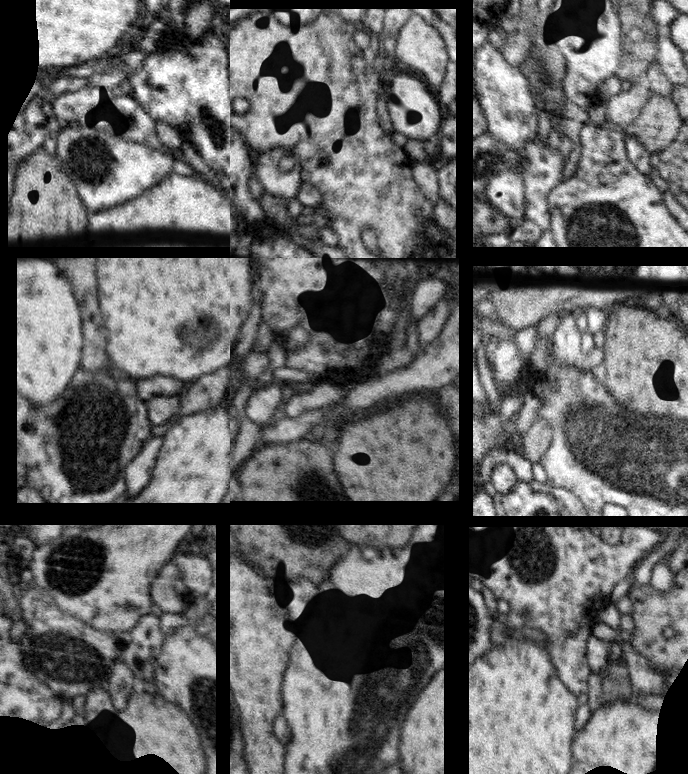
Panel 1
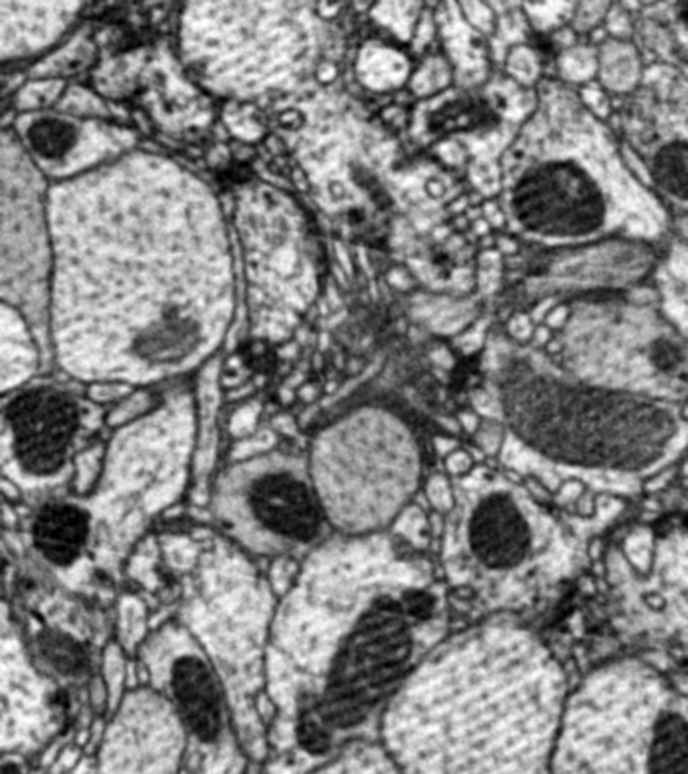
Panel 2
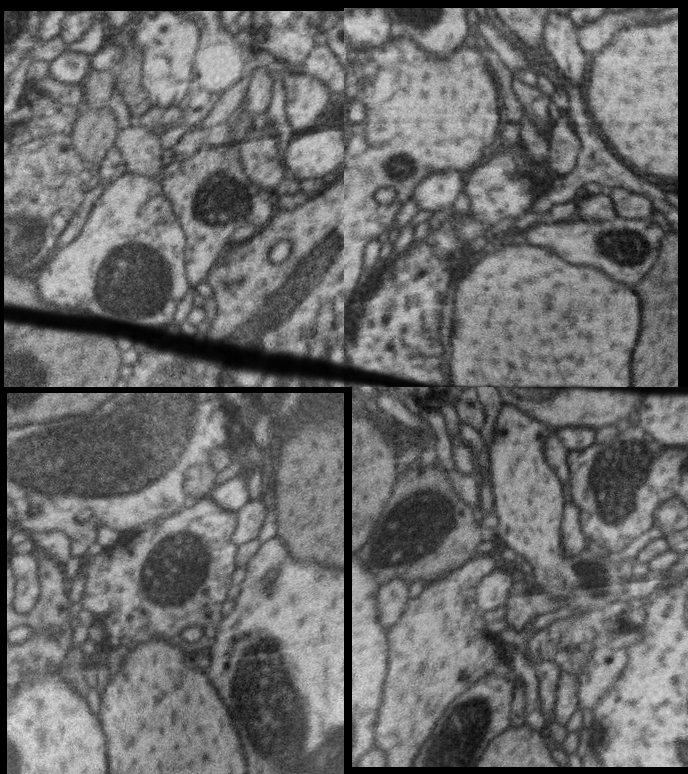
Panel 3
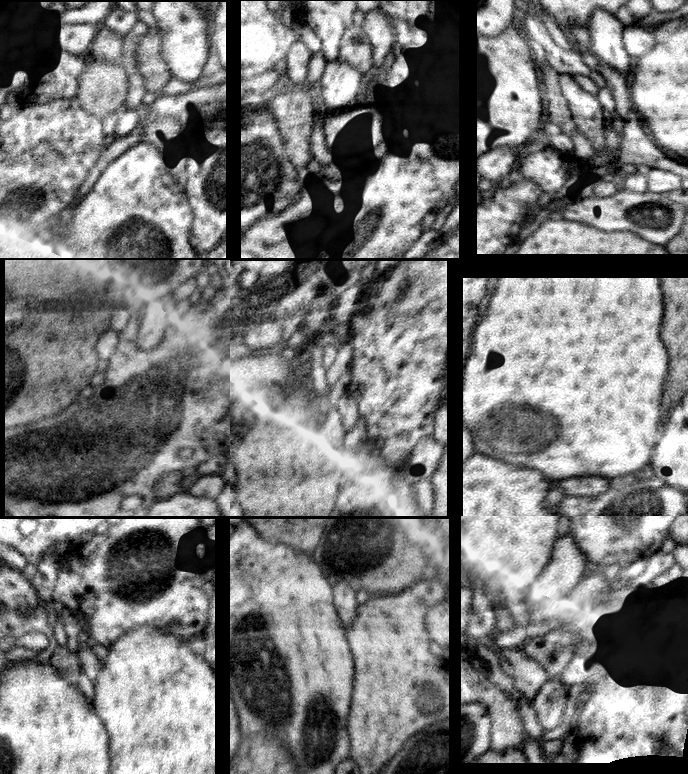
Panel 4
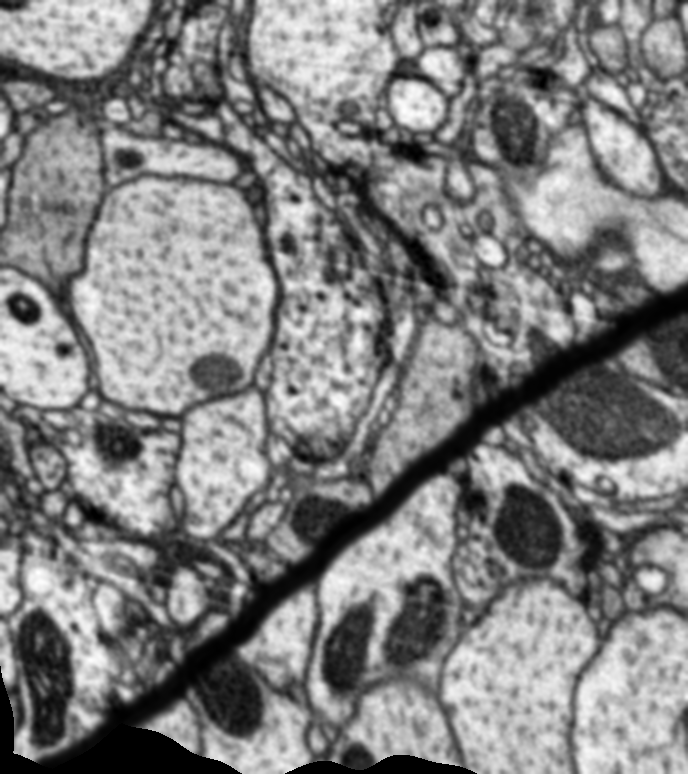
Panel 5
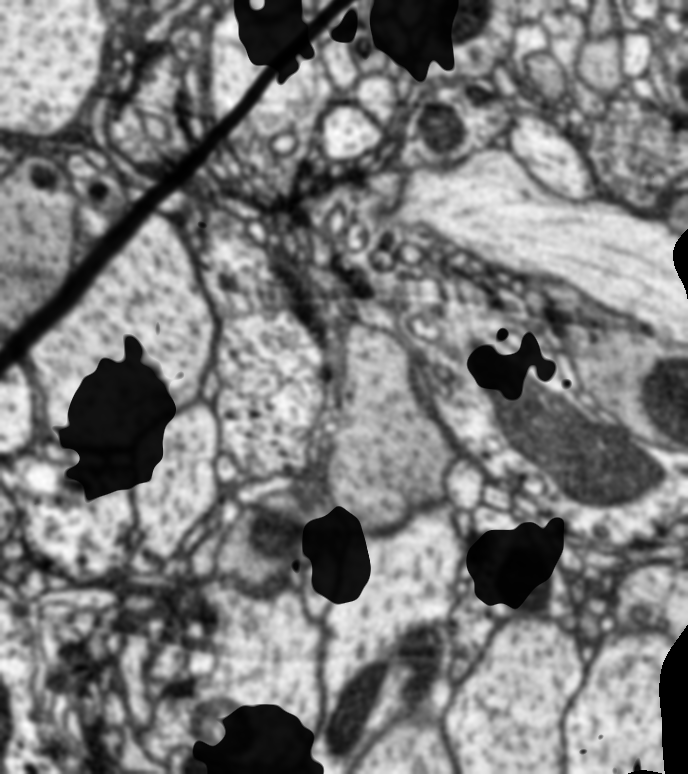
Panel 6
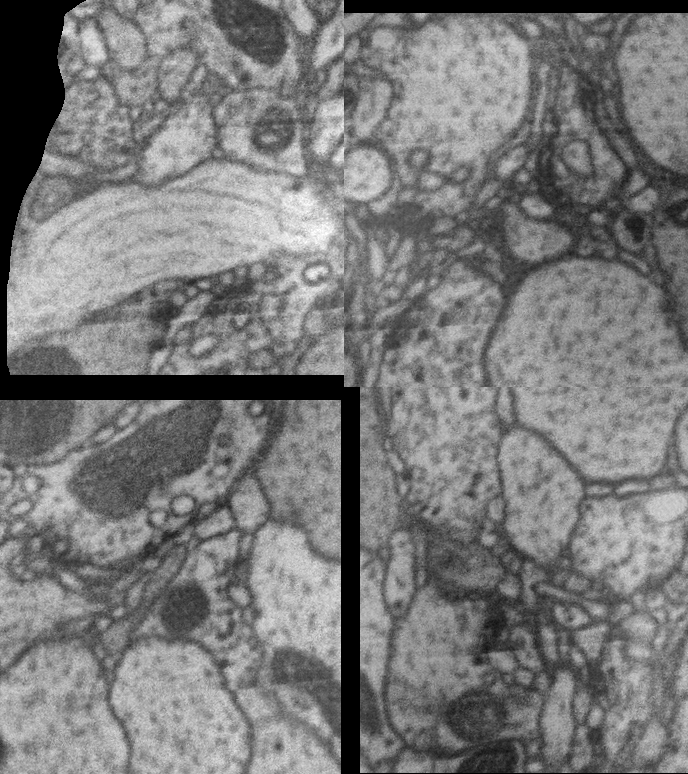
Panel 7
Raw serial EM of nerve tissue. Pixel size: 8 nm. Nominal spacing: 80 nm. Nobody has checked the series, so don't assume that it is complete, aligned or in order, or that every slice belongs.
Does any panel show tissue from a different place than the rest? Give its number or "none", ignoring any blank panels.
none

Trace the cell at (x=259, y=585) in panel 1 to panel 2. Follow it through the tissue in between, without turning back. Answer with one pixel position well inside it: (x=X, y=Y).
(x=230, y=617)

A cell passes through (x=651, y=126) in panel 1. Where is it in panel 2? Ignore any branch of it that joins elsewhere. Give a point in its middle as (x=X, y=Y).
(x=619, y=66)

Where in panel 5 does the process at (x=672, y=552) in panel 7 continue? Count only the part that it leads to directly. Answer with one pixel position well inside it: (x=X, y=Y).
(x=122, y=475)

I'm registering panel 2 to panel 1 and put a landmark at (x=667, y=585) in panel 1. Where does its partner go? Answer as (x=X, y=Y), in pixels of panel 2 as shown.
(x=641, y=551)

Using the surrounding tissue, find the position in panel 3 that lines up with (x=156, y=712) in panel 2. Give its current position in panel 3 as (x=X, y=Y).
(x=503, y=750)

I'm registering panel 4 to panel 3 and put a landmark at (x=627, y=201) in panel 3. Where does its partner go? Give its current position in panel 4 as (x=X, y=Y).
(x=665, y=180)

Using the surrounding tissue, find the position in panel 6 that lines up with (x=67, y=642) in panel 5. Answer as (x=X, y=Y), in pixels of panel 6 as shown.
(x=11, y=690)

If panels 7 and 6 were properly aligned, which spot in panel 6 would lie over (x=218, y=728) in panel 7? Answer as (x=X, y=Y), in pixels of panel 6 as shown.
(x=481, y=699)

